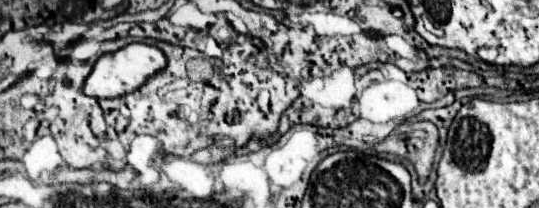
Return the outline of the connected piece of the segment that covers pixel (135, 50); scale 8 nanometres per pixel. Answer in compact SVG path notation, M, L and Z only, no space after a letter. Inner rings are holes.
M132 43L114 53L104 53L92 67L90 75L84 81L84 93L90 97L120 97L138 89L150 75L166 67L166 57L160 49L146 43Z

